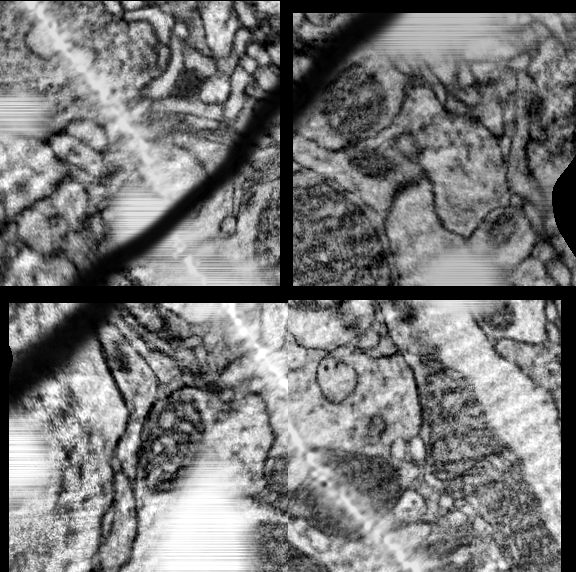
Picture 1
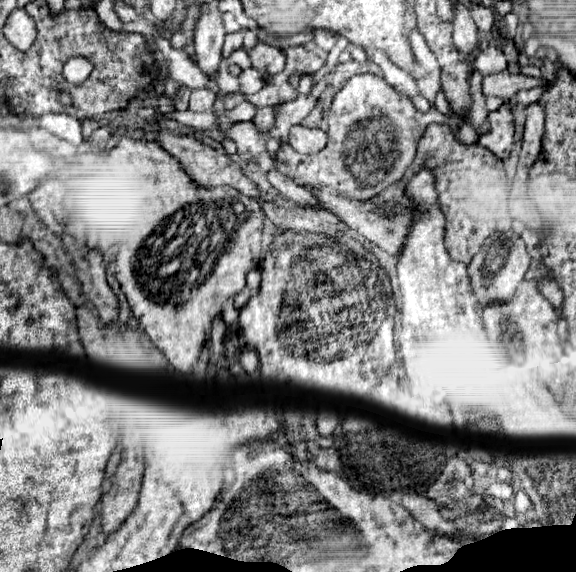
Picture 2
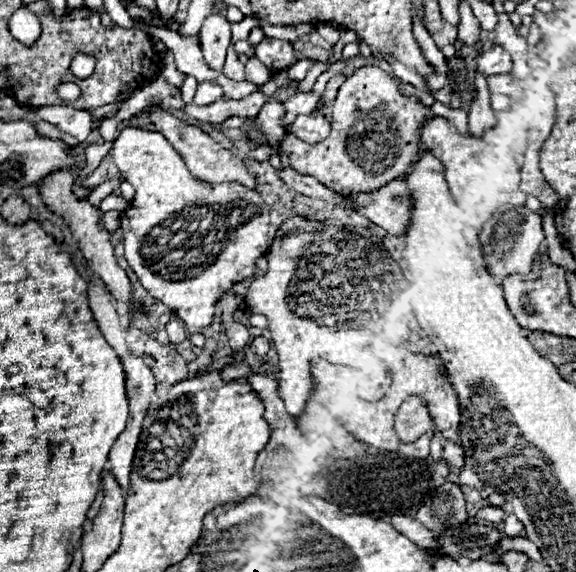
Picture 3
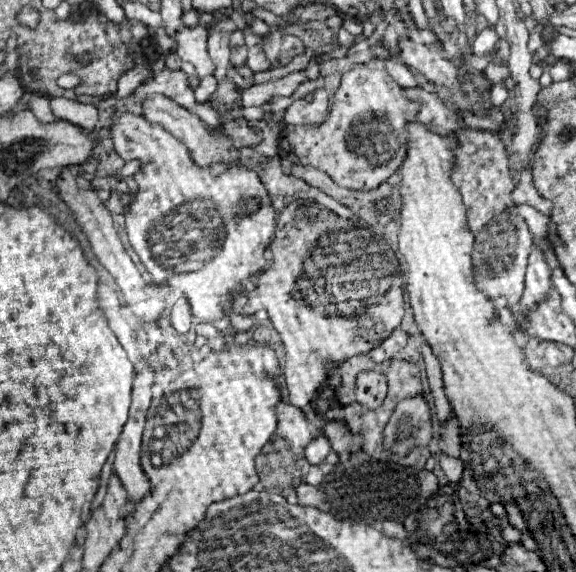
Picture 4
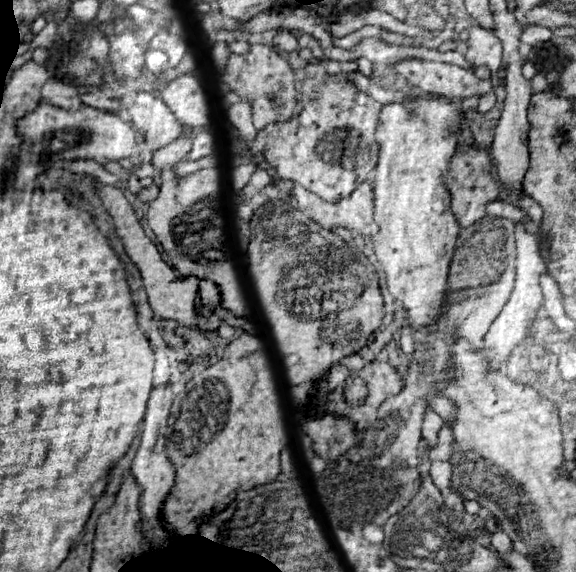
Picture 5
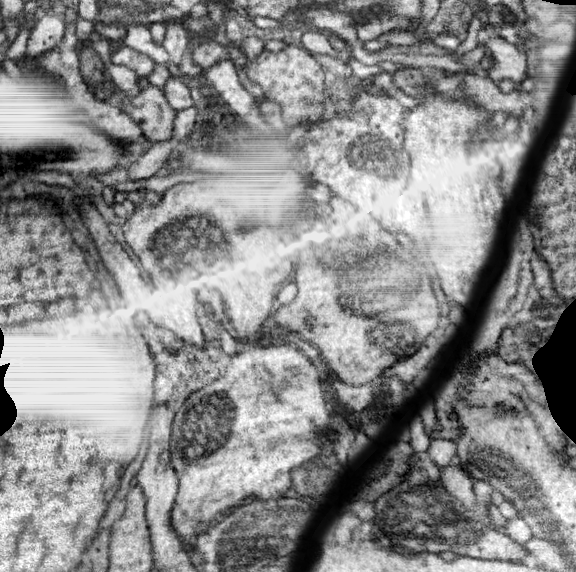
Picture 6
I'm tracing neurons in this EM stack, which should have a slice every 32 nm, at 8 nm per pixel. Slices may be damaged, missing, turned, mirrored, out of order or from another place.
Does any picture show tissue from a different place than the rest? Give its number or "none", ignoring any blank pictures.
none

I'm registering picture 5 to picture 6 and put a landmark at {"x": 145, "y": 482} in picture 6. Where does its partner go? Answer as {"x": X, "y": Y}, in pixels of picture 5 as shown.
{"x": 138, "y": 473}

